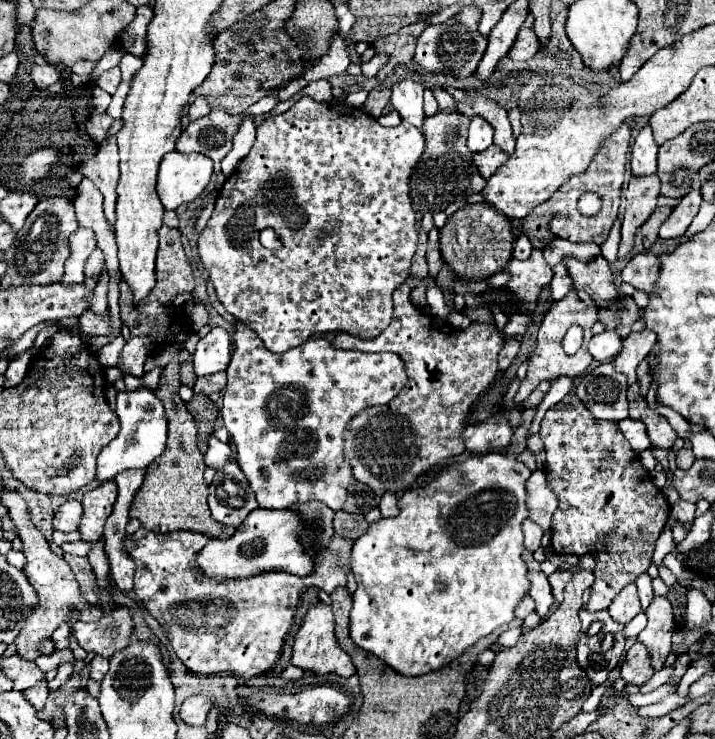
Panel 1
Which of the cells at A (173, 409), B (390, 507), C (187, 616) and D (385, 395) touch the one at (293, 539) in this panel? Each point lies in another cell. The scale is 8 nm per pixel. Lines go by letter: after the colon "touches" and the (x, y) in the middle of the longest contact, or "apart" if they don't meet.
A: touches (225, 538)
B: apart
C: touches (248, 577)
D: touches (273, 509)

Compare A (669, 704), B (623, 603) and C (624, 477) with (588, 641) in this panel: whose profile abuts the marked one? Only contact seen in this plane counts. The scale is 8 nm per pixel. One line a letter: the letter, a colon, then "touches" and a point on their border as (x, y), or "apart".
A: apart
B: touches (613, 618)
C: touches (593, 611)

